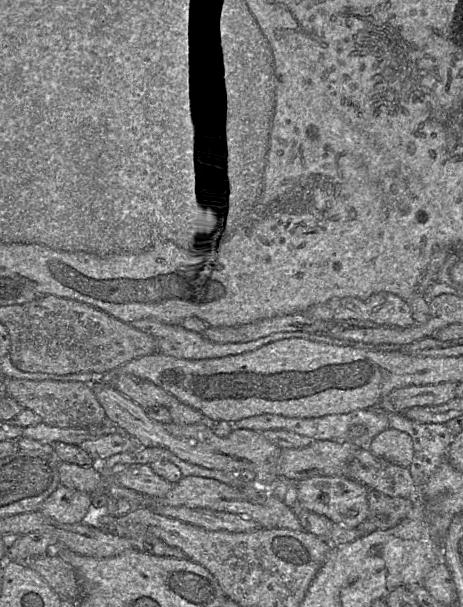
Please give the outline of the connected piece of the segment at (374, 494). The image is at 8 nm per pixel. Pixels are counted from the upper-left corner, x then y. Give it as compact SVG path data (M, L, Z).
M373 489L368 490L368 506L369 513L366 520L374 523L380 530L386 530L398 525L404 519L408 518L412 510L412 503L409 498L390 497Z

